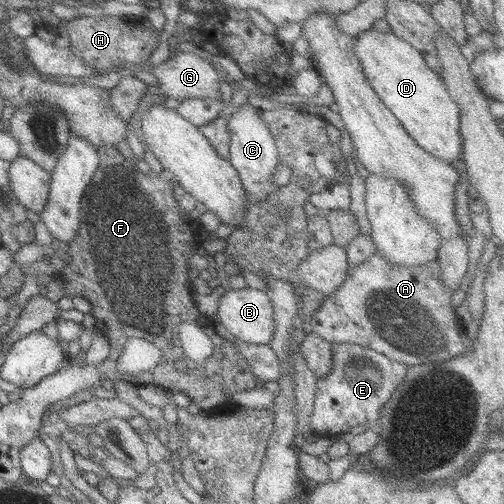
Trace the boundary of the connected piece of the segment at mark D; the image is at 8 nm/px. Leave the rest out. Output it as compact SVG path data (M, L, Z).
M372 28L355 37L353 51L368 84L416 144L449 163L456 160L463 139L459 131L459 106L451 99L442 77L426 64L423 54L394 33Z

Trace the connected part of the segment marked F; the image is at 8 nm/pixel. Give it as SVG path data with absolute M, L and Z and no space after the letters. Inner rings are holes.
M101 146L97 149L97 153L99 156L98 168L96 169L96 172L94 173L90 184L88 184L88 186L86 187L83 200L81 200L80 202L80 210L82 210L82 215L80 215L80 231L78 231L78 235L76 235L76 240L68 244L68 247L66 248L68 255L70 256L70 264L67 264L66 267L68 275L65 275L62 272L60 272L60 274L58 273L53 275L51 277L52 282L50 282L50 284L48 284L46 288L39 288L39 295L42 295L45 298L52 300L56 304L58 304L60 299L64 298L64 296L71 298L82 297L90 302L90 304L92 305L92 309L89 312L89 323L95 331L104 333L106 336L108 336L111 345L110 355L107 357L106 360L98 365L100 366L100 368L98 368L98 371L100 371L100 375L104 379L110 379L114 383L121 378L123 380L128 379L127 376L120 376L117 373L116 362L118 361L120 354L122 354L123 352L126 341L129 338L138 337L149 340L150 342L152 342L152 344L154 344L154 346L156 346L156 348L160 348L160 352L162 352L162 363L160 363L160 365L156 366L154 369L148 371L148 374L150 374L150 382L155 385L163 386L166 390L170 392L173 390L178 390L178 392L184 392L184 394L186 394L186 396L189 396L192 399L193 403L197 404L202 410L209 409L215 407L216 405L219 405L220 403L223 403L224 401L230 399L233 394L236 394L236 392L255 388L257 386L258 380L252 374L250 368L248 368L248 364L246 364L244 356L242 356L242 354L240 354L238 350L234 350L234 348L232 348L233 346L226 339L219 337L216 331L214 332L214 338L216 338L216 340L214 340L213 354L212 356L210 356L210 358L208 358L201 374L197 375L193 370L185 370L180 373L176 371L176 362L180 360L186 360L184 352L180 346L180 323L194 322L198 325L204 326L204 328L209 328L209 330L215 328L215 323L204 313L200 313L200 311L198 311L197 304L195 300L193 300L192 296L194 293L193 288L191 288L190 284L188 283L188 260L191 256L193 256L195 251L199 250L199 243L201 238L200 234L203 231L202 226L199 224L198 220L194 220L189 216L189 214L186 214L186 211L180 208L177 199L174 198L173 188L178 184L175 176L170 171L163 170L160 173L149 172L150 176L142 176L138 168L134 170L134 166L132 166L132 161L130 162L128 159L124 158L122 156L122 153L120 153L120 151L118 151L116 147ZM124 182L130 182L130 186L134 184L134 188L124 188L124 186L122 186Z

